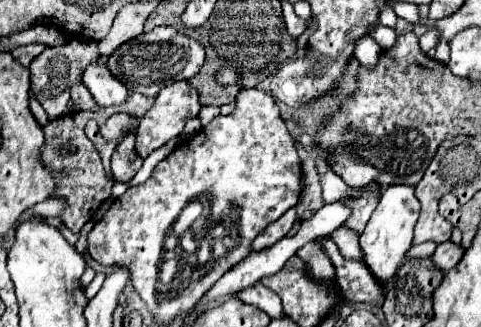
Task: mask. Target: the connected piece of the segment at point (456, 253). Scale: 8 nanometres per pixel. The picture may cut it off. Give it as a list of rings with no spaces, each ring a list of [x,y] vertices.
[[[448,241],[448,243],[440,243],[438,245],[438,249],[434,251],[432,259],[434,259],[436,267],[448,271],[448,269],[452,269],[462,259],[462,255],[464,255],[464,249],[460,245]]]

